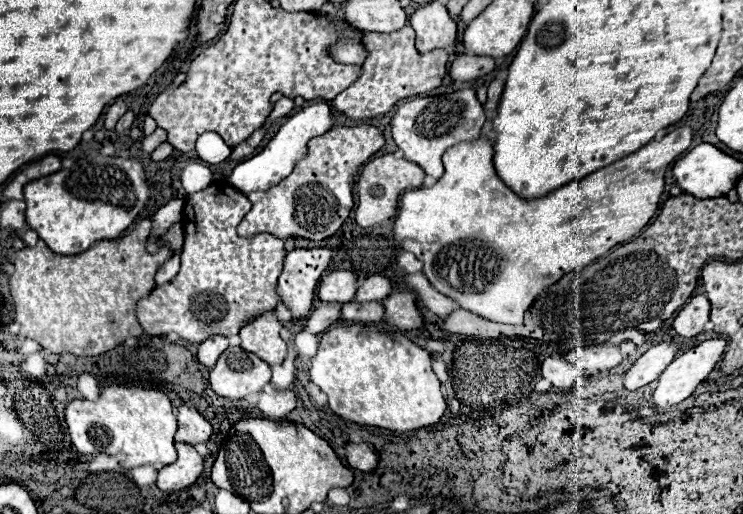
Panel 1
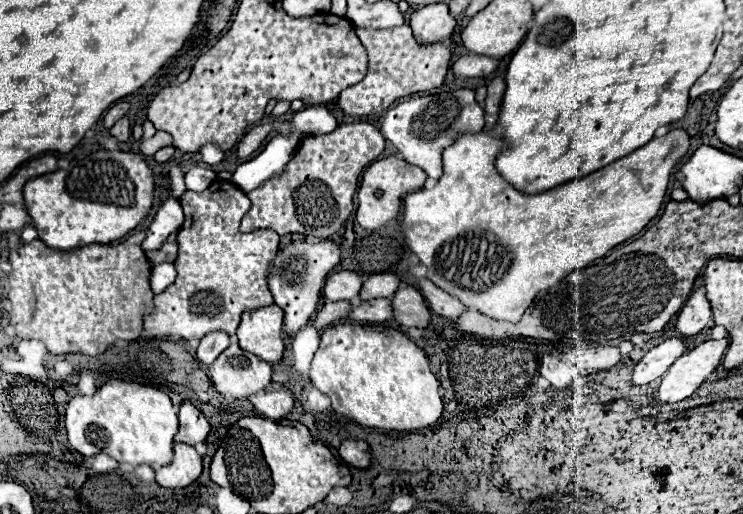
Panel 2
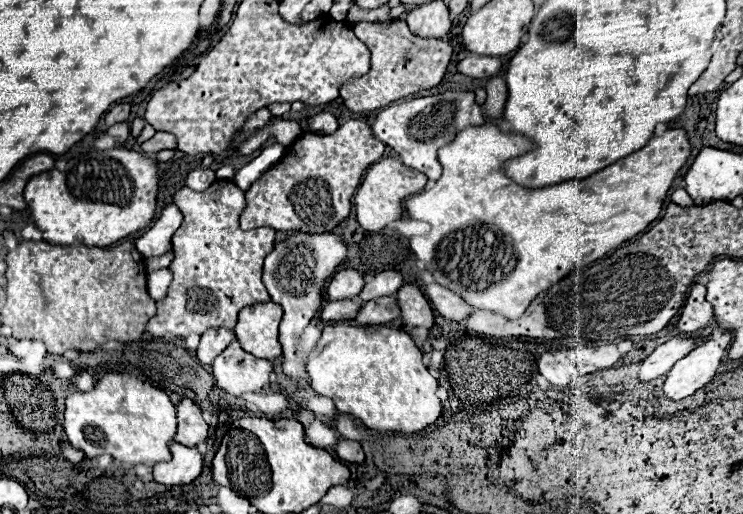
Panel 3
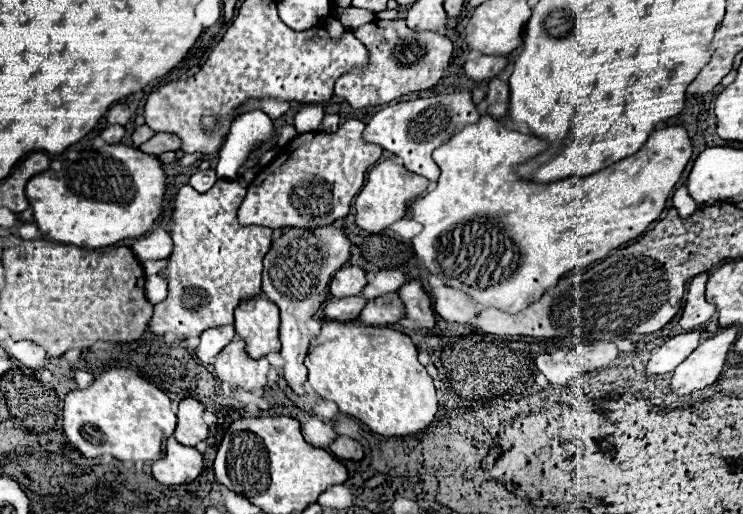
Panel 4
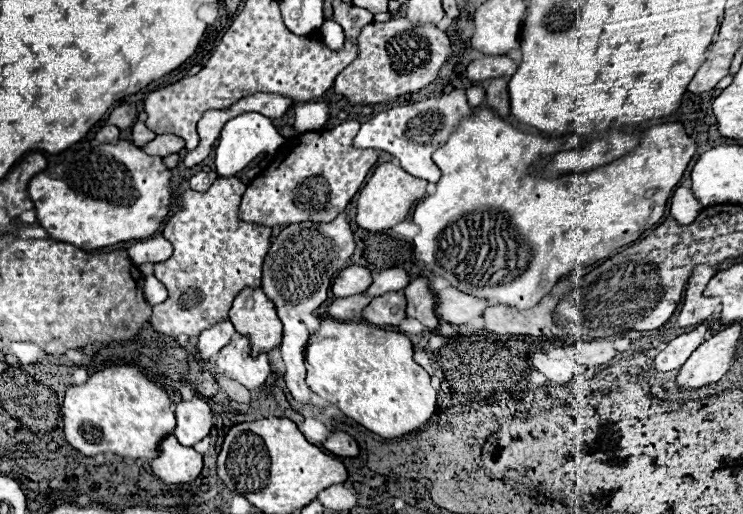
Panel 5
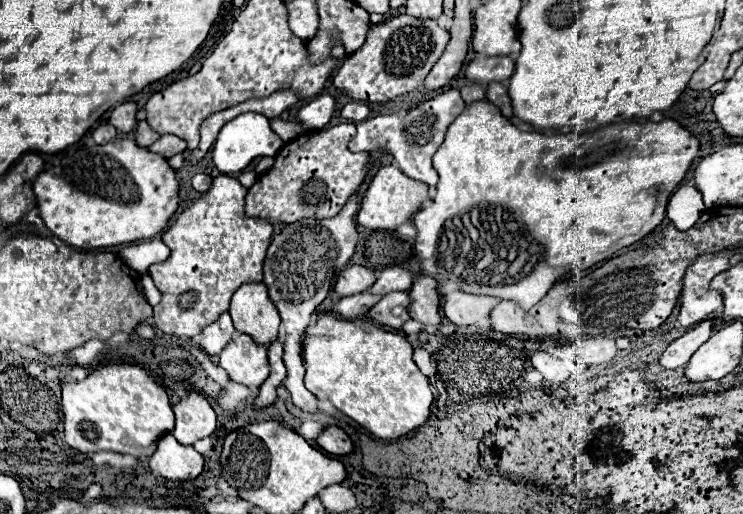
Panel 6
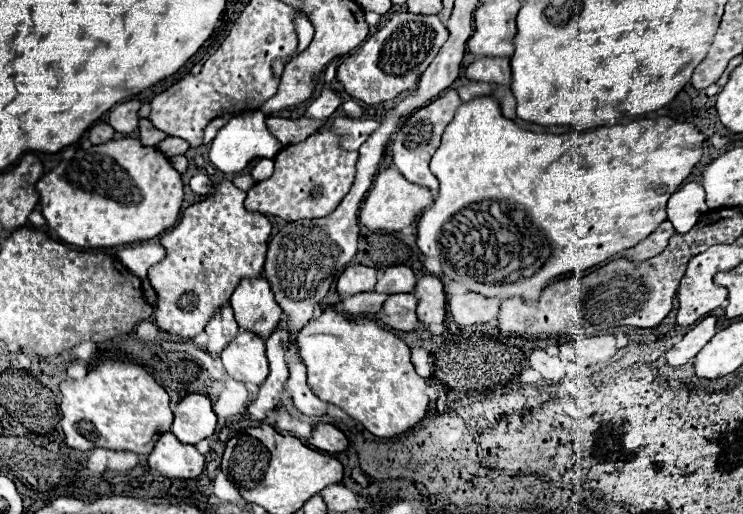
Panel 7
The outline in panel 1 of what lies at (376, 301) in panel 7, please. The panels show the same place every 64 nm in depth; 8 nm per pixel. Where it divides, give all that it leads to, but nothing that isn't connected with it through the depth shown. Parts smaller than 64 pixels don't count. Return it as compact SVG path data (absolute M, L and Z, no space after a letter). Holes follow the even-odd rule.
M338 302L320 304L318 308L314 308L310 312L308 322L304 322L304 330L308 330L310 334L324 332L332 322L336 322L340 318L340 308L342 308L342 304L338 304Z

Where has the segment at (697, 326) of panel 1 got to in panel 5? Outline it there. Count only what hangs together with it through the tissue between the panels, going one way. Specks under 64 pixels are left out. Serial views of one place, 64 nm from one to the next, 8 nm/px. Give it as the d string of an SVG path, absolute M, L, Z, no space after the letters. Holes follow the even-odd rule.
M696 266L694 274L688 280L684 304L682 304L682 310L678 316L678 324L682 328L700 326L716 312L718 302L714 298L706 298L704 288L718 270L720 270L718 266Z

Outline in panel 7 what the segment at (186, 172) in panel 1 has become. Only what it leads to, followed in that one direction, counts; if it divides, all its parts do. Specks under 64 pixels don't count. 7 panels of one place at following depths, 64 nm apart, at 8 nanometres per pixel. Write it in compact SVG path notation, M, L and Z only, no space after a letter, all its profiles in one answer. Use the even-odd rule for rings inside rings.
M196 174L196 176L192 176L192 180L190 180L190 188L192 188L194 194L208 194L208 192L212 190L210 184L212 184L212 182L210 182L210 178L208 178L206 174Z

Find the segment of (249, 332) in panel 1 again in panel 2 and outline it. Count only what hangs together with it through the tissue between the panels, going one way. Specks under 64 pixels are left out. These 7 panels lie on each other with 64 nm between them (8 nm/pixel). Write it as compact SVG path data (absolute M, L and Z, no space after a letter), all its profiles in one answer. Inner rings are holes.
M278 306L258 308L242 314L238 328L240 348L256 354L260 360L276 364L282 360L284 342L282 342L282 318L284 312Z

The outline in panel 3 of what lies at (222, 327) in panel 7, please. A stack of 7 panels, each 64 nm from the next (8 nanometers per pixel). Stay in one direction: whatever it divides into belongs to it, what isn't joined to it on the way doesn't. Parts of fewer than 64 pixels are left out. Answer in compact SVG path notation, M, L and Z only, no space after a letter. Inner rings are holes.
M218 328L218 330L208 330L202 334L200 346L196 350L196 358L202 364L212 364L214 358L232 342L234 332L226 330L226 328Z

